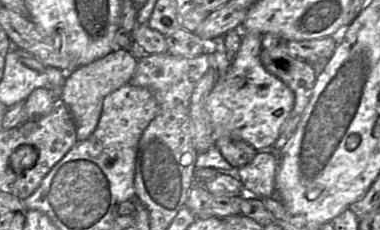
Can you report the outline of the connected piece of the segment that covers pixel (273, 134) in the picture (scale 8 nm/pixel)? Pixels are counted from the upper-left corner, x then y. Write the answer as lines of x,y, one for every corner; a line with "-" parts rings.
244,33
239,51
233,57
227,73
218,78
205,108
213,127
213,139
231,136
250,144
256,151
273,150
281,128
293,109
295,96
280,79
265,70
260,59
262,37

